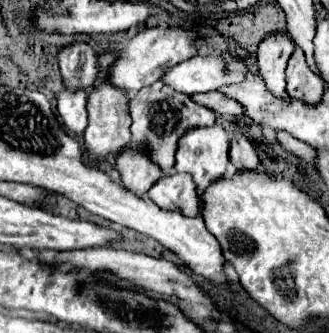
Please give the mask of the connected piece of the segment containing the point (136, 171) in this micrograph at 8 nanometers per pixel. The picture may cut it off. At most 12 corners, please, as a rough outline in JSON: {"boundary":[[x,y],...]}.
{"boundary":[[142,149],[120,151],[116,169],[136,195],[162,177]]}

